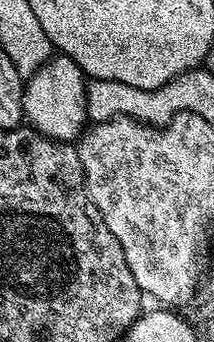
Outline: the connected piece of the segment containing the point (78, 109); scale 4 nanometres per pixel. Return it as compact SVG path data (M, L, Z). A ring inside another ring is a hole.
M54 56L28 75L21 96L23 118L38 134L46 134L60 142L76 143L87 123L87 78L74 62L64 56Z

